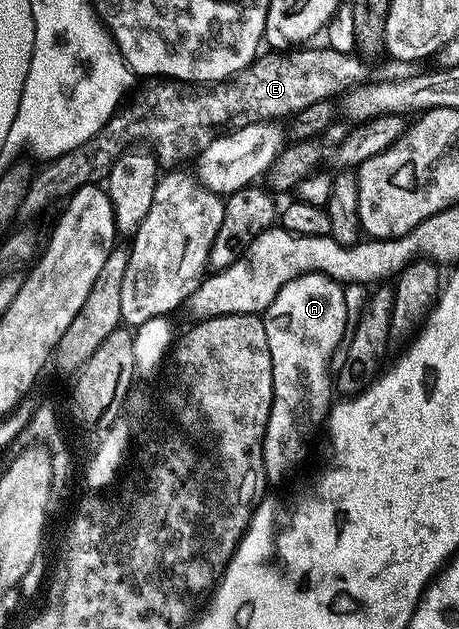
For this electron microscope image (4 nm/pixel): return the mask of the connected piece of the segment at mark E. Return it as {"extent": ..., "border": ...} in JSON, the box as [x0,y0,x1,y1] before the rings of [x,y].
{"extent":[17,47,371,221],"border":[[[314,47],[259,56],[229,81],[215,84],[214,93],[209,93],[206,87],[199,88],[202,89],[199,93],[193,93],[190,90],[193,88],[178,83],[147,84],[150,86],[143,93],[135,92],[134,102],[115,113],[95,137],[88,139],[88,143],[72,147],[72,151],[45,162],[42,169],[35,172],[18,208],[17,220],[30,221],[49,207],[50,200],[69,198],[80,187],[106,179],[114,161],[127,147],[135,144],[133,141],[158,141],[158,165],[178,167],[181,161],[193,162],[222,134],[257,121],[289,118],[314,103],[337,98],[337,93],[345,95],[371,80],[370,69],[362,62],[365,60],[361,56],[353,52],[341,53],[329,47],[310,48]]]}

